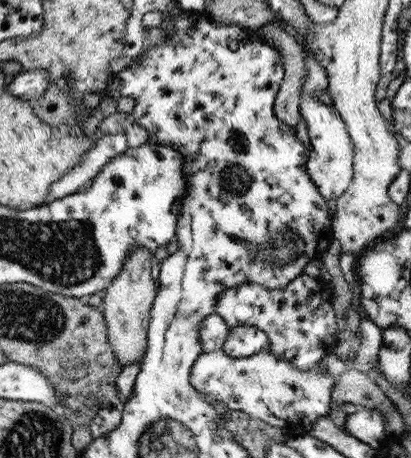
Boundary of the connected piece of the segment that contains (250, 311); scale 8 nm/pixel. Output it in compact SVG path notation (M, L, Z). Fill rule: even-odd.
M304 273L296 277L288 287L268 290L255 284L243 284L220 293L215 313L230 327L252 325L265 331L269 349L292 367L306 372L316 366L324 355L332 351L337 341L338 325L333 309L331 283L315 279Z

